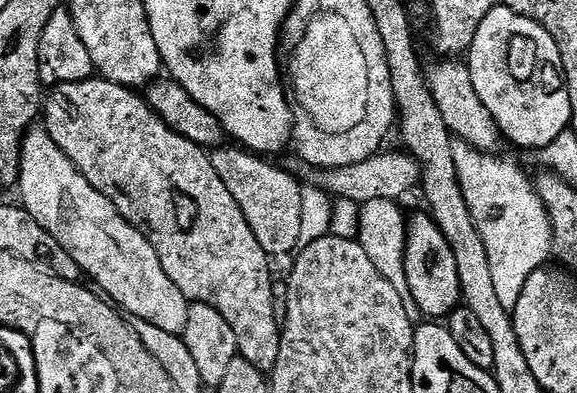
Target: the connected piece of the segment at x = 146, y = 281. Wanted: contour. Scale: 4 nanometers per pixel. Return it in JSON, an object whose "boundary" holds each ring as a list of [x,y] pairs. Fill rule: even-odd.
{"boundary":[[[32,128],[23,138],[18,190],[18,201],[23,209],[29,212],[29,216],[33,216],[33,220],[37,220],[37,224],[41,224],[41,228],[45,228],[45,232],[49,232],[49,236],[53,236],[53,240],[57,240],[57,244],[61,244],[61,248],[65,248],[65,252],[69,252],[69,256],[73,256],[73,260],[77,260],[84,275],[88,279],[91,277],[96,282],[94,285],[120,311],[126,312],[132,319],[140,318],[147,326],[182,335],[185,324],[189,324],[189,303],[177,284],[173,284],[173,280],[165,276],[165,268],[161,268],[161,260],[157,260],[153,244],[147,239],[147,235],[129,224],[129,220],[125,220],[125,216],[117,212],[115,205],[101,196],[101,192],[97,192],[97,188],[89,184],[89,180],[85,180],[85,176],[81,176],[73,160],[69,160],[69,156],[61,152],[61,148],[45,128]]]}

